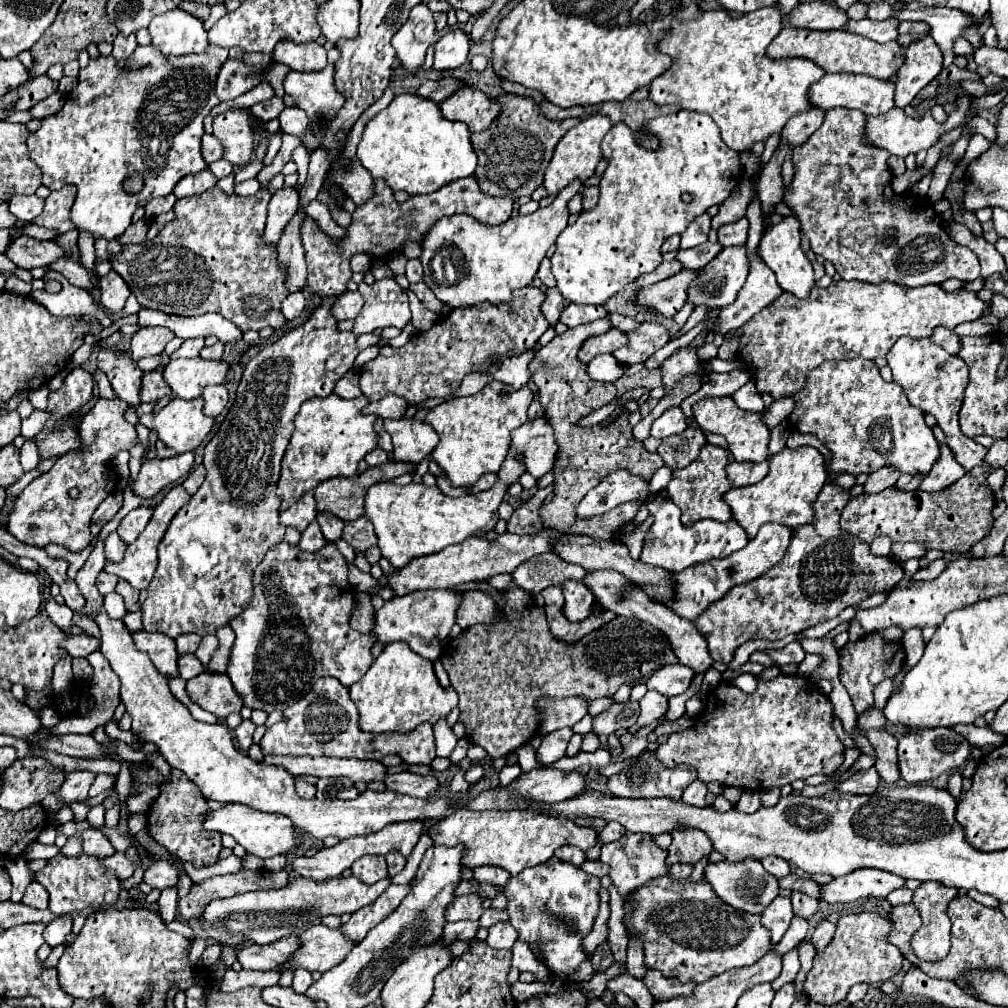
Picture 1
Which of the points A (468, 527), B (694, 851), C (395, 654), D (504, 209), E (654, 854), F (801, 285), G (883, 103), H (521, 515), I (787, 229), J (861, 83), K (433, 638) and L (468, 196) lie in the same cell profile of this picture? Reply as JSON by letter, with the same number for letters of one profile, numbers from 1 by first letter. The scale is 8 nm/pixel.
{"A":1,"B":2,"C":3,"D":4,"E":5,"F":6,"G":7,"H":8,"I":6,"J":7,"K":9,"L":4}

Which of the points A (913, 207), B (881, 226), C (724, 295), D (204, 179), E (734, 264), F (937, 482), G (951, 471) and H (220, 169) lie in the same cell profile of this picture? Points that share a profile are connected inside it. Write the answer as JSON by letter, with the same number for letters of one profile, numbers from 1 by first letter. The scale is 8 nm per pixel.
{"A":1,"B":1,"C":2,"D":3,"E":2,"F":4,"G":4,"H":5}

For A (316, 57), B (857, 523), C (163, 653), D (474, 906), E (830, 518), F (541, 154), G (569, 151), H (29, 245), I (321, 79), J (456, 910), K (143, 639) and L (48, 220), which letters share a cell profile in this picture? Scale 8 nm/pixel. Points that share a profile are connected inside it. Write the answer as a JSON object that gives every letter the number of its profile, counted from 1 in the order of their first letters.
{"A":1,"B":2,"C":3,"D":4,"E":5,"F":6,"G":7,"H":8,"I":9,"J":4,"K":3,"L":10}

